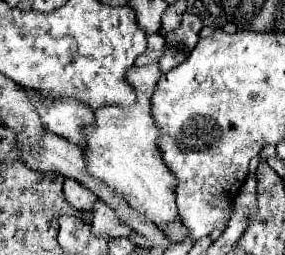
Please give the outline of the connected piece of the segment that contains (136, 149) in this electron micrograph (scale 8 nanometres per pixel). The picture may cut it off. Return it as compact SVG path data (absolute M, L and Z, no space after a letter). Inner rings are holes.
M157 64L143 68L129 68L125 74L127 84L137 92L137 102L133 106L103 106L95 110L95 126L83 130L87 138L87 168L89 172L111 186L115 192L123 194L131 208L141 212L147 220L163 228L167 222L177 220L175 206L175 176L163 164L157 148L159 130L151 118L151 94L161 72Z

